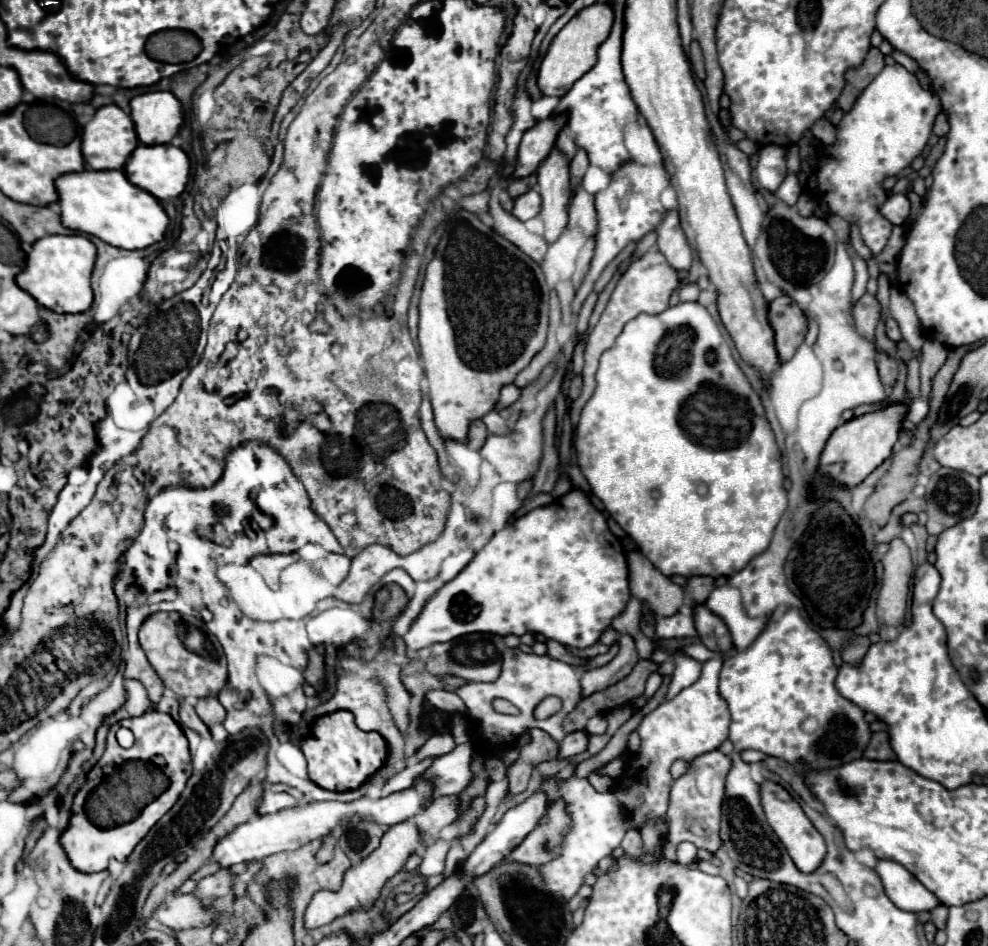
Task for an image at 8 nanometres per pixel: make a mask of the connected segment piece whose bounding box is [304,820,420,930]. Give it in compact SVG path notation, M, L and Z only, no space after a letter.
M412 820L400 822L396 826L390 826L384 832L384 836L382 836L380 846L372 854L368 854L368 858L364 858L364 862L358 862L358 864L354 864L354 866L350 866L346 870L340 890L336 890L336 892L332 892L332 890L318 890L312 896L312 900L310 900L310 904L308 904L306 912L304 912L304 926L308 930L312 930L312 928L318 928L318 926L324 926L324 924L332 922L338 916L348 914L350 910L354 910L358 906L370 908L374 904L374 900L378 898L380 888L384 886L384 882L390 876L394 876L396 872L402 870L406 858L416 850L418 844L420 844L420 838L418 838L418 830L416 830Z

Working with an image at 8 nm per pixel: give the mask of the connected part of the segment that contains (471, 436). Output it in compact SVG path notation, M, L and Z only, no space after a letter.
M476 420L476 422L472 422L472 426L470 426L470 430L468 430L468 440L466 440L464 444L466 444L470 450L480 450L482 444L484 444L484 440L486 440L486 436L488 436L486 426L482 424L482 420Z

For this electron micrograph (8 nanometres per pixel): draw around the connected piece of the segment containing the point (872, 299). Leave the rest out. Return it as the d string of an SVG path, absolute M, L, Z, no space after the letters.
M864 294L856 304L854 304L854 310L852 310L852 316L854 316L854 322L856 322L856 330L868 338L868 340L874 340L874 330L880 322L880 316L882 316L882 308L880 308L880 302L876 300L876 296L872 294Z

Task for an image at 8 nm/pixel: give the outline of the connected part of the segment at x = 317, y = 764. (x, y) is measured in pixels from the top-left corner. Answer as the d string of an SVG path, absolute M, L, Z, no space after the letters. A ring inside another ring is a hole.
M336 710L336 714L324 714L310 726L310 734L298 742L308 762L308 776L312 782L326 790L356 790L368 780L386 760L386 742L378 732L364 732L356 726L354 716L348 710Z

